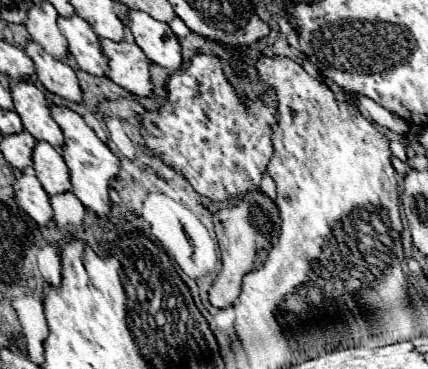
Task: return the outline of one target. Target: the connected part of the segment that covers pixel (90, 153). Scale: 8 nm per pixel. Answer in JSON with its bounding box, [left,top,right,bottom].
[50,107,120,221]

